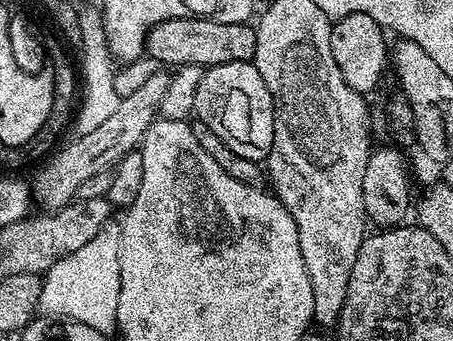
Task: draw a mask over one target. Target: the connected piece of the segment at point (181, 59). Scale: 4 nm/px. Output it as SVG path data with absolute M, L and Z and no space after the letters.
M174 16L149 29L144 37L145 55L156 58L159 65L195 64L203 70L224 62L251 63L256 54L256 34L249 23L220 22L205 16Z

